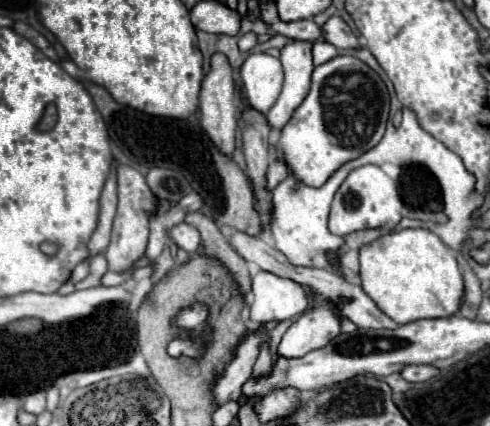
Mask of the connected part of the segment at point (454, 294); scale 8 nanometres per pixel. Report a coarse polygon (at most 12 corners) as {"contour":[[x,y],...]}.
{"contour":[[426,229],[360,249],[366,295],[398,325],[454,315],[458,261]]}

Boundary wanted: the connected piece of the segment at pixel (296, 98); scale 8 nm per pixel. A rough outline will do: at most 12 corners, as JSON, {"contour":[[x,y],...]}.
{"contour":[[312,43],[280,49],[284,85],[268,111],[282,129],[310,91]]}

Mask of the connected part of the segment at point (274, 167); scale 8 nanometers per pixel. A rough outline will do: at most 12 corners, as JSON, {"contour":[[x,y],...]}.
{"contour":[[272,159],[266,173],[266,189],[272,191],[286,175],[286,165]]}

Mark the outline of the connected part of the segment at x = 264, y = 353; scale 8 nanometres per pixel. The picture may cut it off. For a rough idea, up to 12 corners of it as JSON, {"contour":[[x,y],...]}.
{"contour":[[260,343],[254,373],[266,375],[272,365],[270,347]]}

